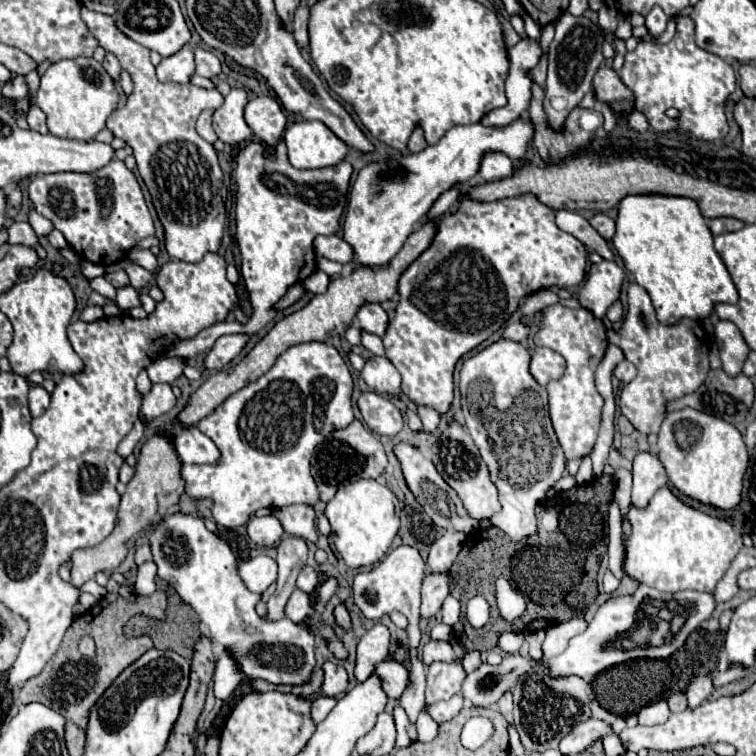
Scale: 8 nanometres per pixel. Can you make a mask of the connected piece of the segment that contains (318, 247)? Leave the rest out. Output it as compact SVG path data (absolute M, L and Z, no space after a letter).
M320 235L315 238L313 245L318 255L343 265L352 263L352 247L336 235Z

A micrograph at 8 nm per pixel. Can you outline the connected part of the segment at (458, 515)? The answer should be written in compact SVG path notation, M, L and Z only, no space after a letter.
M398 443L394 447L394 451L396 451L396 457L400 459L400 465L402 465L402 471L404 471L404 477L406 477L410 491L414 493L418 503L424 507L424 511L430 515L430 519L438 527L454 529L454 531L460 531L466 535L480 529L480 521L476 521L476 519L468 517L468 513L464 513L464 503L460 501L460 497L456 497L456 491L440 477L434 463L426 455L422 455L422 451L418 447L408 445L408 443Z

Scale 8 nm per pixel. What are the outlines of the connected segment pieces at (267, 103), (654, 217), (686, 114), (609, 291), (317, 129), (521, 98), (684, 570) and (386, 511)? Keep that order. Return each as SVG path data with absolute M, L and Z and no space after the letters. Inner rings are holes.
M260 95L248 101L244 109L244 119L254 135L270 147L278 143L286 127L286 115L282 113L280 103L270 95Z
M628 195L618 203L616 233L612 237L624 267L644 287L656 307L660 323L670 325L680 317L702 321L714 303L736 303L738 291L726 265L714 249L714 235L708 229L696 201L688 197Z
M690 17L678 21L678 31L670 43L656 45L640 41L632 53L626 53L620 79L634 93L634 107L648 117L652 129L662 133L684 133L704 141L714 141L728 133L724 103L736 89L736 75L722 57L694 43L694 23ZM670 107L678 109L680 121L672 121L672 117L666 115Z
M604 259L602 263L592 265L588 279L582 289L578 289L578 301L596 317L604 317L606 309L620 297L622 279L624 271L614 261Z
M298 121L284 133L288 159L296 169L320 169L340 163L348 145L342 143L322 121Z
M524 37L518 41L518 45L514 45L508 51L508 61L510 61L510 73L506 79L506 97L508 103L500 109L494 109L492 113L482 117L482 125L496 125L504 127L510 125L512 121L518 121L520 117L524 117L528 113L528 105L530 105L530 87L532 87L532 79L530 79L530 71L538 65L540 61L540 43L532 37Z
M668 487L658 489L644 509L630 505L626 519L630 521L630 535L626 537L624 571L658 591L696 589L710 593L742 549L742 535L728 521L688 507Z
M360 479L348 485L340 485L334 499L328 501L324 515L332 525L332 539L336 551L348 567L376 565L386 555L400 527L400 517L394 509L394 493L374 479Z

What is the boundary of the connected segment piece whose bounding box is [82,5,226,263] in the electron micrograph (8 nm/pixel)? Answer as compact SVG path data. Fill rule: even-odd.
M82 5L82 19L98 43L118 57L134 81L134 91L128 95L126 105L108 117L106 127L114 137L132 147L138 173L150 191L164 227L164 247L168 255L186 263L198 263L204 253L220 247L226 221L222 215L226 185L222 181L224 175L218 165L216 149L196 133L194 123L204 109L218 109L224 97L216 89L204 89L192 83L160 83L150 63L150 49L124 37L124 33L116 29L114 17L90 11Z

